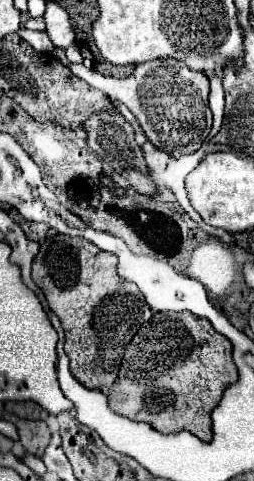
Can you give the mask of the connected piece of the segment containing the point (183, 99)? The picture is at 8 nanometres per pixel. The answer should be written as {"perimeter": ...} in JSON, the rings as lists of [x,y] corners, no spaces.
{"perimeter":[[[55,48],[53,54],[63,60],[69,70],[85,80],[89,86],[105,92],[111,100],[123,102],[133,116],[139,120],[145,136],[153,146],[159,150],[167,152],[173,158],[193,154],[201,148],[203,140],[207,138],[211,130],[211,110],[209,110],[209,80],[203,72],[191,70],[185,64],[173,60],[173,58],[161,58],[161,60],[151,60],[145,64],[139,64],[135,72],[129,78],[117,80],[99,74],[93,68],[87,68],[85,64],[71,64],[65,56],[63,48]]]}

